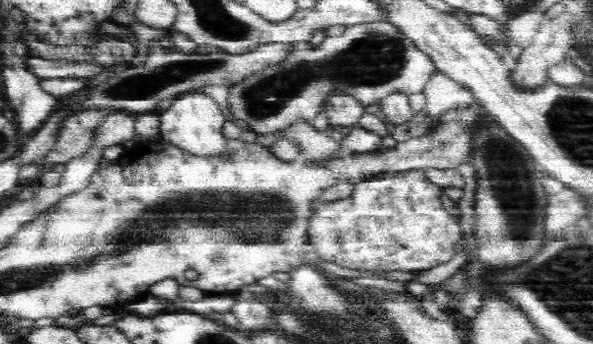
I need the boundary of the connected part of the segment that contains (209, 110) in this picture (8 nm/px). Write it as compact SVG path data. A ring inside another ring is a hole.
M198 89L180 92L173 97L172 104L158 114L158 128L162 139L174 145L180 145L190 153L201 153L210 156L222 150L227 139L221 133L225 119L222 116L220 104Z

